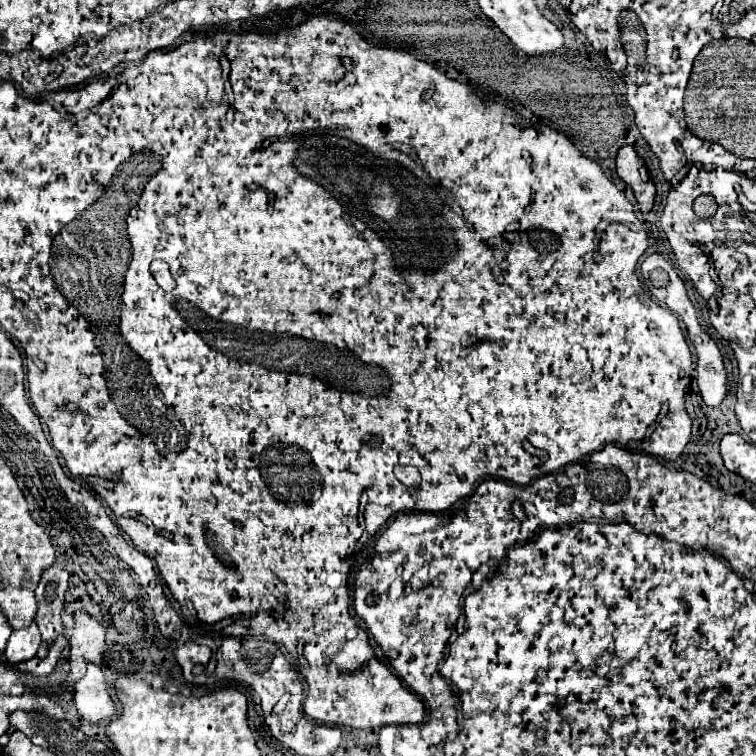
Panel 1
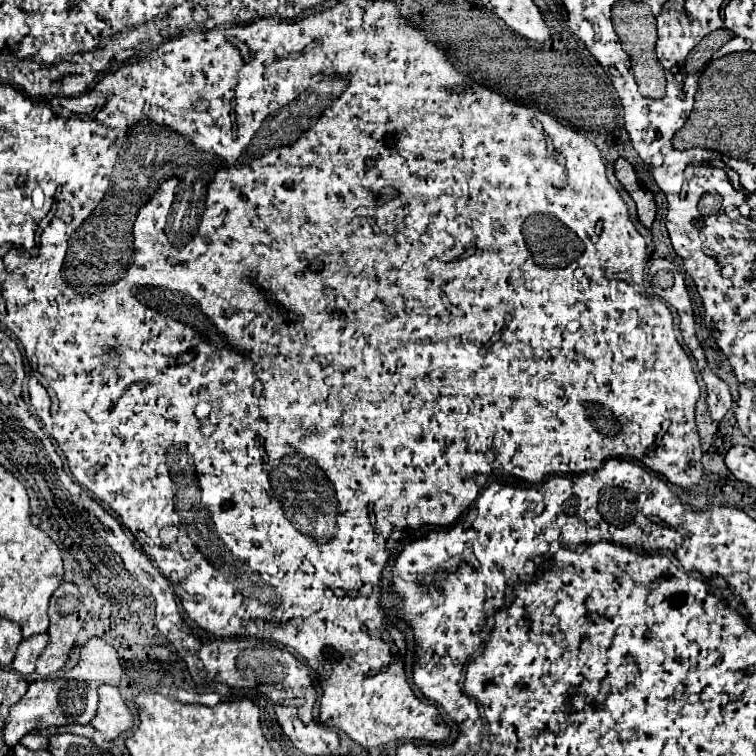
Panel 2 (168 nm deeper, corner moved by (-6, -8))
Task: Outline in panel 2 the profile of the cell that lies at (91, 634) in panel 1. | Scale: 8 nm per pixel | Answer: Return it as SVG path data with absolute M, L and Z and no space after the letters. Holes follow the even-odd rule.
M91 638L85 646L81 646L81 660L75 668L71 668L69 676L59 676L53 680L35 680L29 684L27 694L13 704L9 714L9 724L5 726L5 744L11 748L29 732L45 730L51 726L67 726L67 724L89 724L97 714L97 690L101 684L119 686L121 682L121 662L117 650L101 638Z

